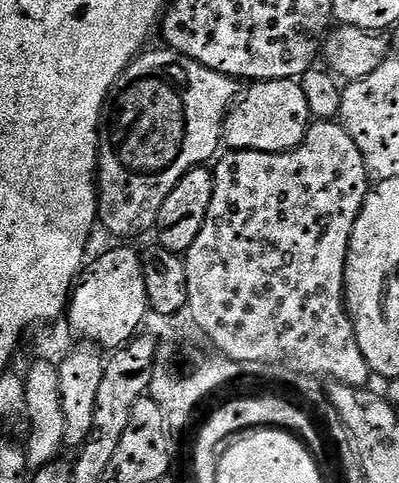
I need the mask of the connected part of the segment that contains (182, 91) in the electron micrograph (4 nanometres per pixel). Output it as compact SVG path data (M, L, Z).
M145 50L135 60L132 60L130 66L126 66L126 70L114 82L114 86L108 95L108 102L104 106L100 126L100 159L98 161L98 220L102 228L105 228L108 232L113 232L116 236L140 236L147 228L149 230L155 229L156 219L162 210L162 202L166 202L170 190L174 190L176 183L189 170L207 165L209 163L207 160L210 159L209 161L211 161L221 151L224 122L227 120L228 113L238 96L238 91L236 92L238 84L232 77L218 74L214 70L186 58L181 52L163 51L151 52L151 50Z

